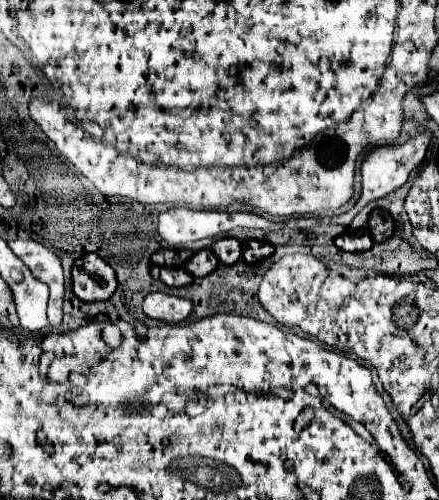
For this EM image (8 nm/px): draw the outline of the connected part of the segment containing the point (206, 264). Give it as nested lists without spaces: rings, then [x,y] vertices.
[[[204,248],[204,250],[196,252],[196,254],[184,264],[184,268],[186,268],[192,276],[196,276],[196,278],[208,276],[210,272],[216,270],[216,266],[218,266],[218,258],[214,256],[214,252],[210,252],[210,248]]]

